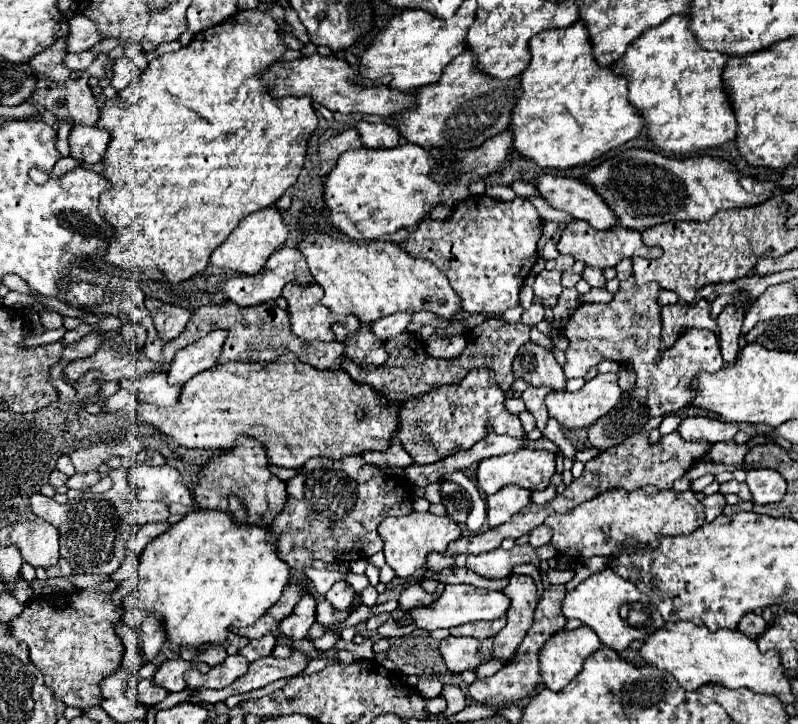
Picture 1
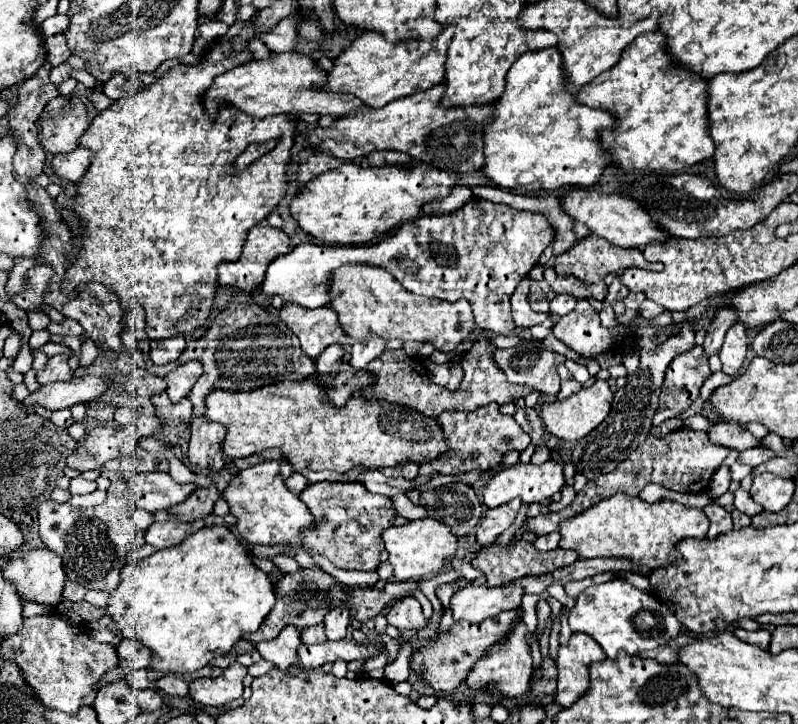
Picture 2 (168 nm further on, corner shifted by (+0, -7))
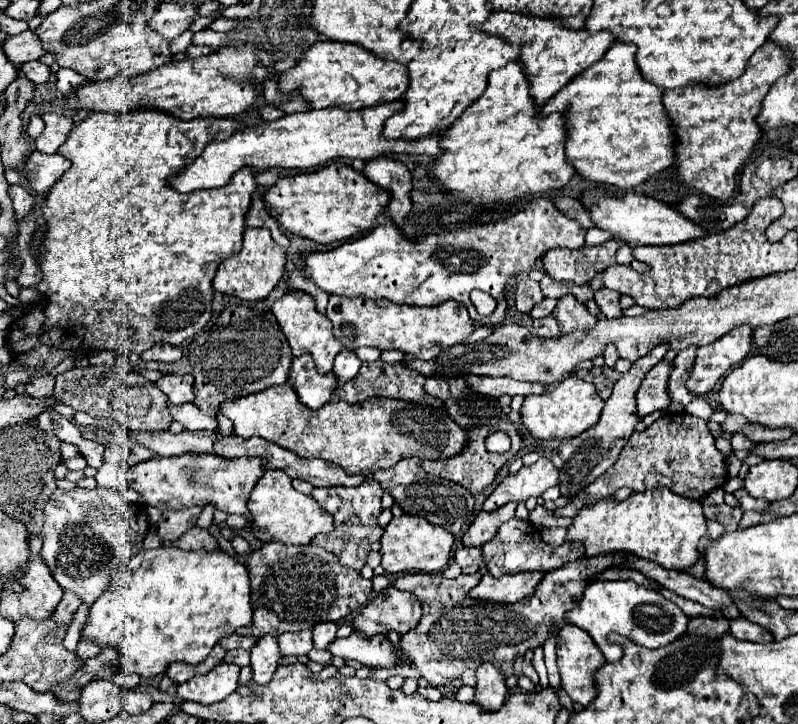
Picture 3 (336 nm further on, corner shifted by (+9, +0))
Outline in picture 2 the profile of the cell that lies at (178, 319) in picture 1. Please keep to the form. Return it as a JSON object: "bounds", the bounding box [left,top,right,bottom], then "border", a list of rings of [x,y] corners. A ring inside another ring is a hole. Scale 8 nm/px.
{"bounds":[151,335,185,365],"border":[[[177,335],[171,339],[155,339],[151,341],[151,361],[155,365],[165,365],[177,361],[185,347],[185,337]]]}

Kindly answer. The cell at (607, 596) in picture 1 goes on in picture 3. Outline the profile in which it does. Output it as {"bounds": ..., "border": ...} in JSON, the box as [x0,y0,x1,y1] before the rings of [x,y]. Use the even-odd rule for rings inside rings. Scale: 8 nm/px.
{"bounds":[568,580,690,662],"border":[[[596,580],[588,584],[584,598],[578,602],[578,606],[572,612],[568,612],[568,622],[582,626],[594,638],[596,646],[608,662],[616,662],[622,658],[622,646],[610,642],[610,634],[630,636],[636,644],[660,648],[682,636],[688,628],[688,620],[690,618],[674,602],[666,600],[656,590],[638,586],[634,580]]]}

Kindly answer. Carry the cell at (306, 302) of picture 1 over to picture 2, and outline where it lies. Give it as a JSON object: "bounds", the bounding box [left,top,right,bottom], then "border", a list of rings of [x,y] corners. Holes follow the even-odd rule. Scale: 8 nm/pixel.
{"bounds":[279,303,353,359],"border":[[[285,303],[279,319],[299,337],[301,349],[315,359],[325,347],[333,343],[351,345],[353,339],[345,335],[343,327],[337,321],[335,311],[329,305],[317,309],[305,309],[297,303]]]}

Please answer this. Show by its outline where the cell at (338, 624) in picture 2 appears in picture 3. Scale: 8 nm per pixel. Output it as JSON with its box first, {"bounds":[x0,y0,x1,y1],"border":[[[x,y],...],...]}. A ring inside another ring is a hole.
{"bounds":[314,624,336,650],"border":[[[318,624],[318,628],[314,628],[314,648],[316,650],[328,650],[328,646],[334,642],[336,638],[336,624]]]}

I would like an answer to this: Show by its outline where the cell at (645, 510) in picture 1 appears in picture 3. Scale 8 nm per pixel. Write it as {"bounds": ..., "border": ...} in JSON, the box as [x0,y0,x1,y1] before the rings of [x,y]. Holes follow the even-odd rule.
{"bounds":[566,488,706,570],"border":[[[654,488],[650,492],[630,494],[622,502],[606,498],[590,508],[582,508],[568,528],[566,538],[582,542],[586,546],[586,556],[628,550],[638,558],[652,560],[668,570],[684,570],[696,564],[698,542],[704,534],[706,518],[700,502],[686,500],[670,492],[670,488]]]}

